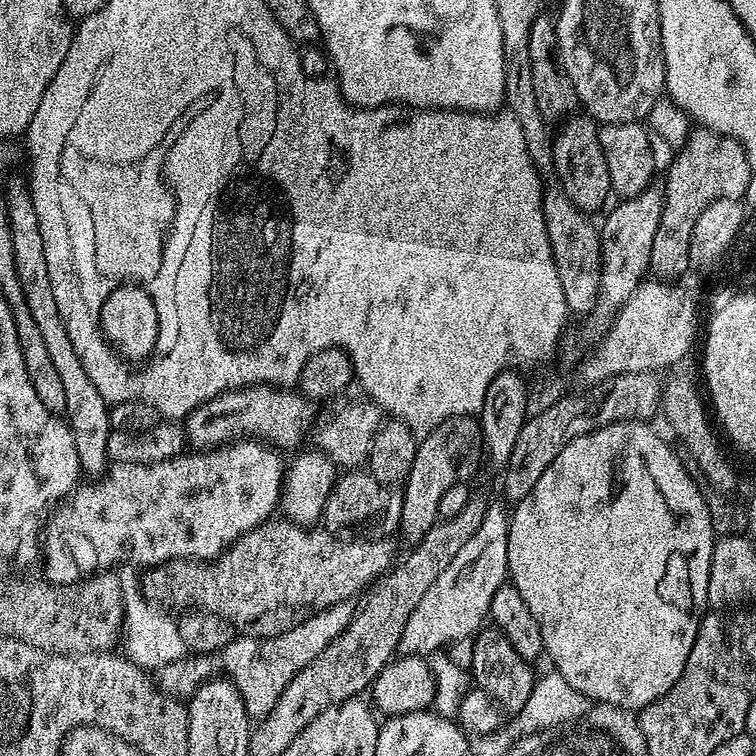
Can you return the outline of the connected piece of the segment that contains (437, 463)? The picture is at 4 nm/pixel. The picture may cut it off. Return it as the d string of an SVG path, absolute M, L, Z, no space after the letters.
M470 416L447 420L417 443L414 466L410 466L410 474L402 482L404 501L398 529L399 535L409 540L409 545L415 546L436 525L440 519L438 502L442 502L442 494L446 494L450 486L468 484L480 464L482 468L483 455L484 435L480 432L480 421Z

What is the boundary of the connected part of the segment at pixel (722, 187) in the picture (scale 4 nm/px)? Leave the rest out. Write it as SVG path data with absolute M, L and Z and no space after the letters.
M699 126L693 127L693 132L689 134L688 141L684 145L679 145L678 151L673 155L672 165L666 169L668 176L662 183L664 194L664 205L662 206L662 218L658 222L658 230L654 234L654 246L650 246L650 262L648 271L657 280L665 282L679 281L679 276L683 272L689 271L690 262L690 234L694 234L694 224L698 222L702 212L706 210L712 202L719 200L743 201L744 195L748 192L748 187L752 184L754 170L746 158L746 150L738 141L729 136L723 136L717 132L712 132L708 128Z

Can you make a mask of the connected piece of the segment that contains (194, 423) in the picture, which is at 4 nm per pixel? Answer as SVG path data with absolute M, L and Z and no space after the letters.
M249 386L237 388L235 392L223 392L212 400L207 400L200 408L195 408L192 413L183 421L182 427L187 443L196 450L207 450L218 448L233 443L241 438L251 438L266 444L271 444L277 450L284 448L299 449L308 431L317 423L317 405L300 395L299 391L289 390L284 386Z

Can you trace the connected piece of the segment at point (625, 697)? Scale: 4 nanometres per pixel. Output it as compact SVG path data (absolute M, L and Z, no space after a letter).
M639 420L622 421L602 425L592 433L574 438L547 466L546 474L538 478L534 490L530 490L526 498L515 501L508 521L508 574L518 594L526 598L530 614L534 614L534 619L538 621L547 659L552 659L551 667L588 701L625 708L633 713L662 698L662 694L666 694L666 690L670 690L670 686L674 686L674 682L678 682L684 673L700 620L706 615L710 604L708 579L714 543L710 510L706 510L702 488L696 485L699 484L697 477L688 473L684 461L676 456L675 447L671 443L668 445L651 426L651 423Z

